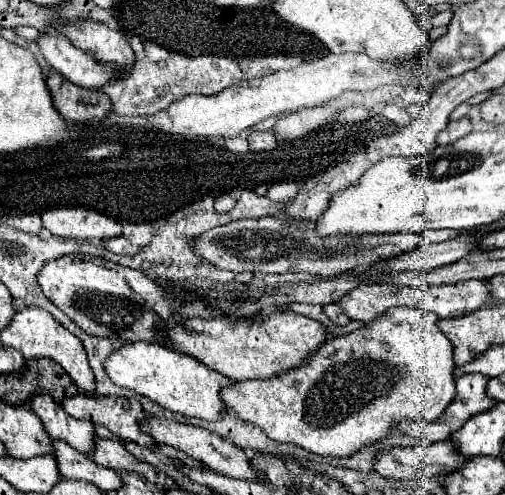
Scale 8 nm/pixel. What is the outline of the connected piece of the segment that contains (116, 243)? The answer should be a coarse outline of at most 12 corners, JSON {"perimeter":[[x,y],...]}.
{"perimeter":[[124,237],[104,241],[104,249],[118,255],[140,251]]}

